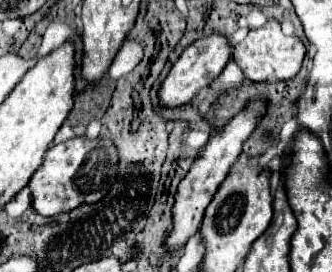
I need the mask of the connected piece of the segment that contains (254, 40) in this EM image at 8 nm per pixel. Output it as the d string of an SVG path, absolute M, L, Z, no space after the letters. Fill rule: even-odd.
M269 19L263 27L249 31L249 35L233 47L233 59L235 63L241 67L241 71L245 73L245 77L249 81L283 81L283 79L291 79L299 73L301 69L301 61L305 57L305 45L293 35L287 37L281 31L281 23L277 19Z

